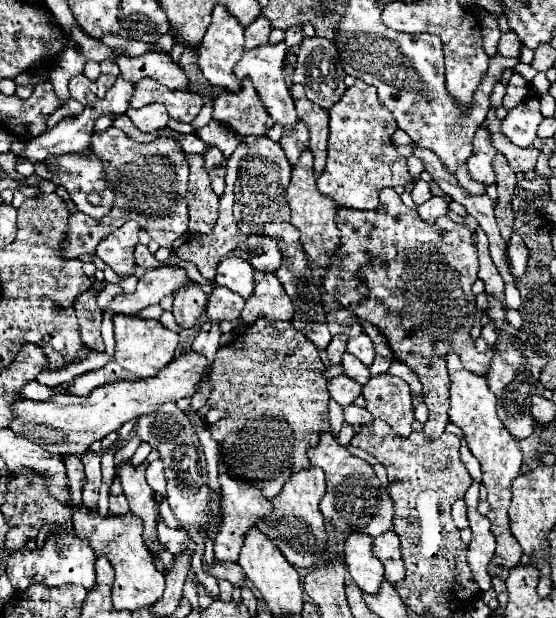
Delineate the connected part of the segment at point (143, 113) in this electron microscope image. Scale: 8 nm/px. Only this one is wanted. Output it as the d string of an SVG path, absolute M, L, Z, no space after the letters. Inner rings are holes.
M146 105L142 109L132 109L130 107L126 115L144 133L150 133L150 131L156 131L156 129L166 127L166 123L170 119L164 105Z

